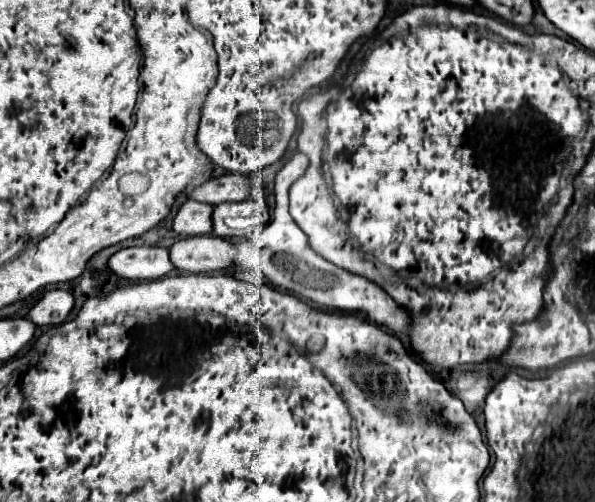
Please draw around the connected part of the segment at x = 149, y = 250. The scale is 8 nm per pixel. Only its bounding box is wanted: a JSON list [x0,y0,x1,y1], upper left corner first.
[108,246,174,280]

